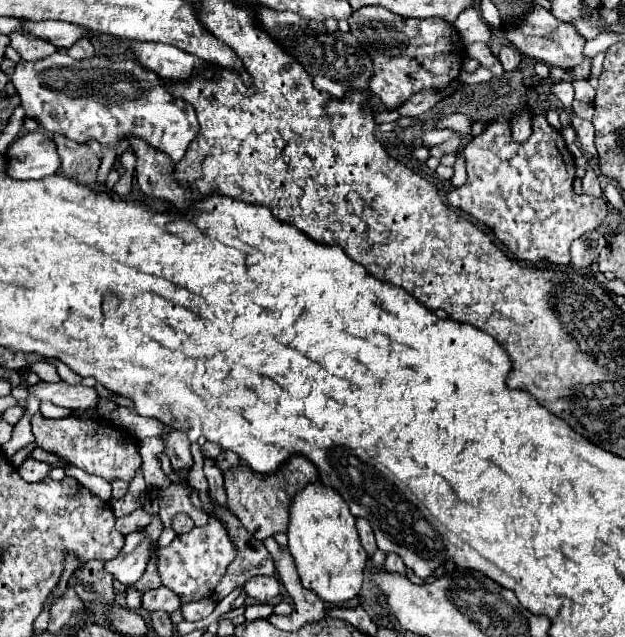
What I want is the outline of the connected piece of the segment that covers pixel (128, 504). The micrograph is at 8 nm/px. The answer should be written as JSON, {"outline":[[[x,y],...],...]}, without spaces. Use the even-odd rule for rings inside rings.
{"outline":[[[137,470],[135,480],[129,484],[125,498],[111,500],[111,510],[115,512],[115,516],[125,516],[135,508],[139,508],[143,504],[143,498],[145,498],[145,480],[141,476],[141,470]]]}

